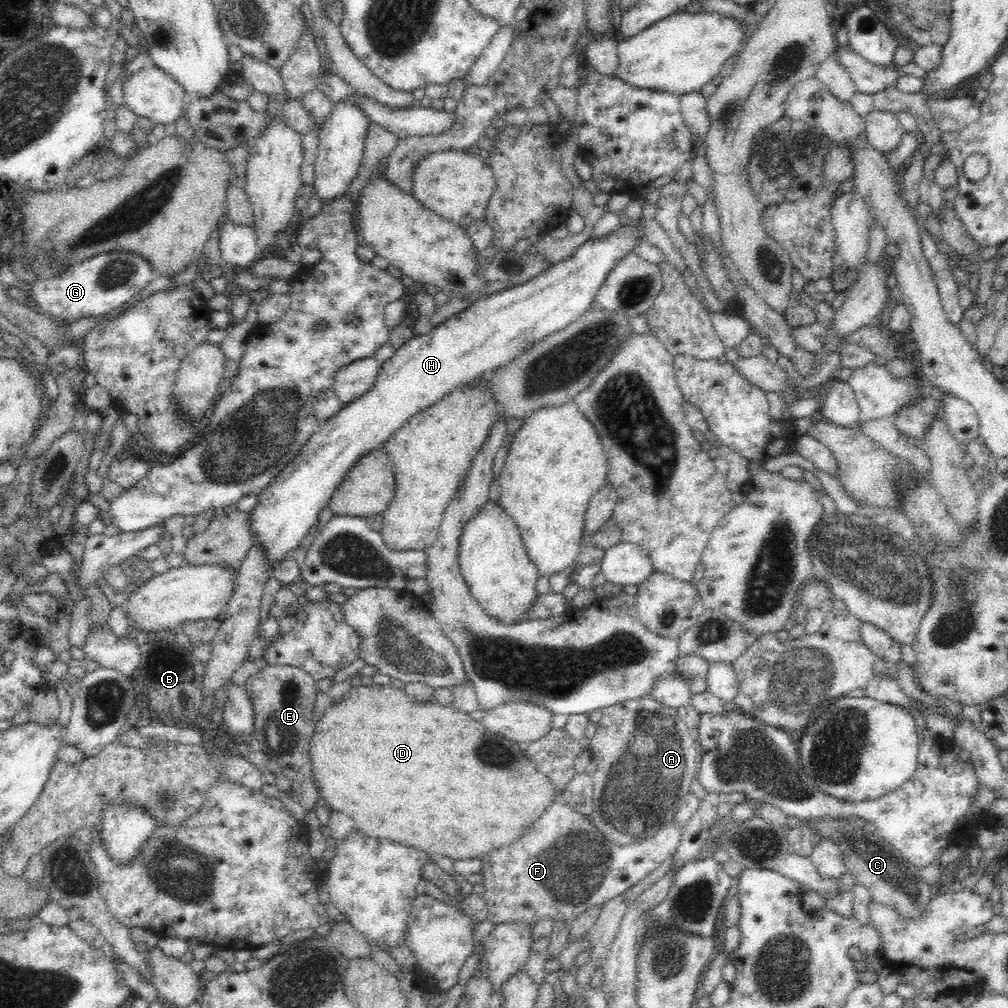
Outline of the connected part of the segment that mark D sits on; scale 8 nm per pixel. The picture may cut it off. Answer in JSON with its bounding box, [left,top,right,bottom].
[310,685,562,859]

